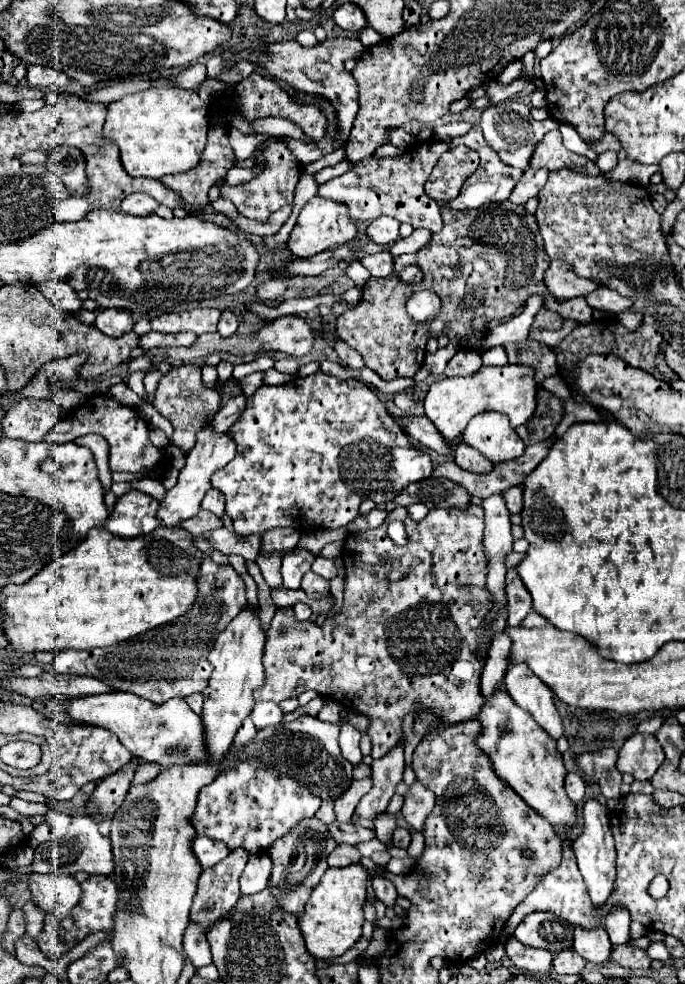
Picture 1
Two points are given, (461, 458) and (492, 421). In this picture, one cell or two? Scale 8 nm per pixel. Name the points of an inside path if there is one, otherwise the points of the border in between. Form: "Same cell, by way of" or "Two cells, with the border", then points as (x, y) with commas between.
Two cells, with the border (459, 438), (464, 440), (465, 444), (476, 448), (487, 460), (493, 463)

